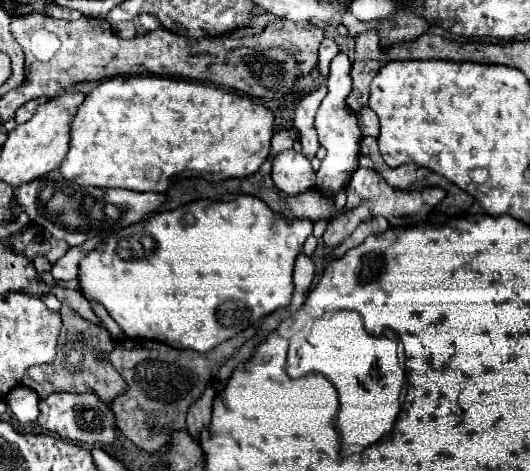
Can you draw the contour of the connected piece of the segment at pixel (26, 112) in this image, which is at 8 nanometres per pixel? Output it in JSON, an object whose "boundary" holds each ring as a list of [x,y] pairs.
{"boundary":[[[42,97],[42,99],[36,99],[36,101],[30,101],[30,103],[22,105],[22,107],[16,111],[16,115],[18,115],[18,123],[24,123],[26,119],[30,119],[30,117],[34,115],[36,107],[38,107],[40,103],[44,103],[44,101],[46,101],[46,97]]]}

